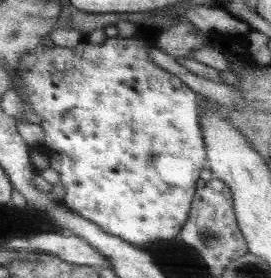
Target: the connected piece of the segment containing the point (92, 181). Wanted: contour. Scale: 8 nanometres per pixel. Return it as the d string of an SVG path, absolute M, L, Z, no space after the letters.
M119 36L108 37L98 45L90 45L86 40L77 43L74 47L60 47L58 45L48 48L42 45L21 57L21 78L19 83L21 92L30 105L30 109L42 118L39 123L44 130L44 140L40 141L38 148L46 155L49 167L60 175L58 184L65 189L60 200L67 208L80 215L89 222L95 223L102 231L115 235L132 245L148 247L156 241L170 241L177 238L182 224L186 221L191 208L192 196L195 194L195 181L198 181L198 173L206 166L206 152L199 126L198 94L192 91L176 75L159 68L147 50L147 43L138 37L121 38Z

